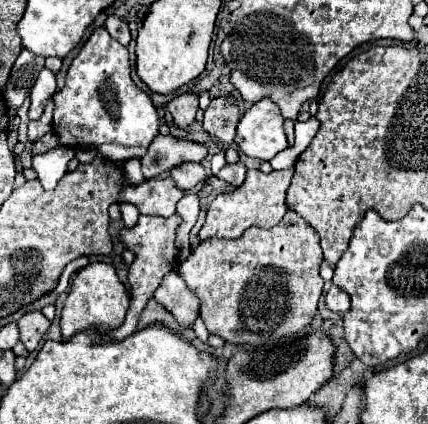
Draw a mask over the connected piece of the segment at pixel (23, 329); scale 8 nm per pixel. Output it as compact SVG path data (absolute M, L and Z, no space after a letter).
M41 312L25 314L17 324L19 324L19 332L21 332L21 342L25 344L25 348L29 352L33 352L37 348L37 344L43 338L43 334L51 326L51 322Z

